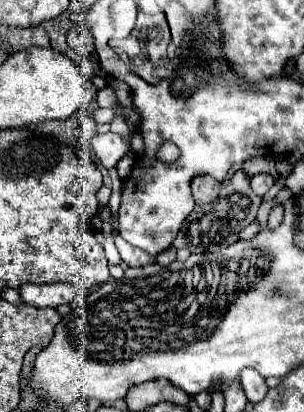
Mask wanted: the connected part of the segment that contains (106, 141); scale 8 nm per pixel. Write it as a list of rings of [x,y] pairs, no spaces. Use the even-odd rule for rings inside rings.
[[[112,132],[106,134],[96,134],[90,142],[88,148],[94,152],[94,156],[102,162],[104,168],[114,168],[116,162],[128,152],[128,142]]]

